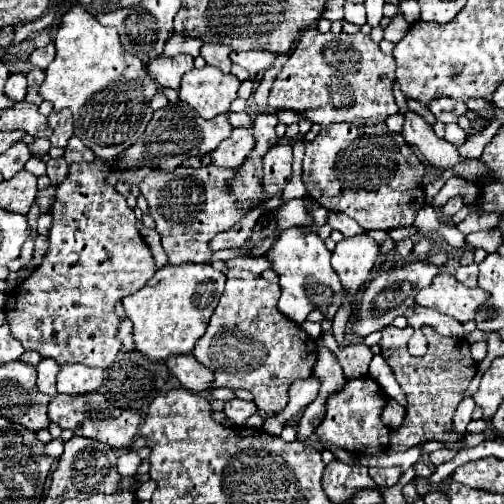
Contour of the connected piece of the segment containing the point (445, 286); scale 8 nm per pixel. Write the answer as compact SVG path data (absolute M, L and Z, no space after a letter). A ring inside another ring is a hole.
M440 274L434 278L430 288L420 290L420 294L416 296L416 304L436 308L438 312L448 314L464 324L474 320L478 306L482 306L488 296L490 294L482 288L466 288L460 286L454 276Z

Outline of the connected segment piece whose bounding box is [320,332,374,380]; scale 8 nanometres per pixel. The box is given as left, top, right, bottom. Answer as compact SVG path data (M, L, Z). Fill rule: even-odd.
M326 332L320 338L322 338L322 344L328 346L338 356L348 380L360 378L360 376L364 376L368 372L368 362L374 356L370 352L370 348L338 348L332 332Z

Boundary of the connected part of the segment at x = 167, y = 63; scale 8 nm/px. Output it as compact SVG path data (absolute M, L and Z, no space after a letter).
M184 54L174 58L160 56L148 64L148 74L162 88L178 88L182 74L190 72L192 68L194 68L194 58L188 58Z

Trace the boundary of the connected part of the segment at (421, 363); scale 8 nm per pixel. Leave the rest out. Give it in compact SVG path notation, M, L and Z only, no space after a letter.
M388 326L384 328L382 340L380 340L382 356L386 358L398 384L408 396L404 422L400 428L392 430L390 448L396 452L404 452L404 450L423 443L424 440L440 440L448 448L462 450L462 444L460 444L462 436L452 434L452 414L462 400L462 392L468 388L470 380L474 378L478 364L472 360L470 344L464 338L442 336L430 326L422 326L420 330L428 340L428 352L422 358L410 356L408 352L408 340L414 334L412 326L406 326L402 330Z

